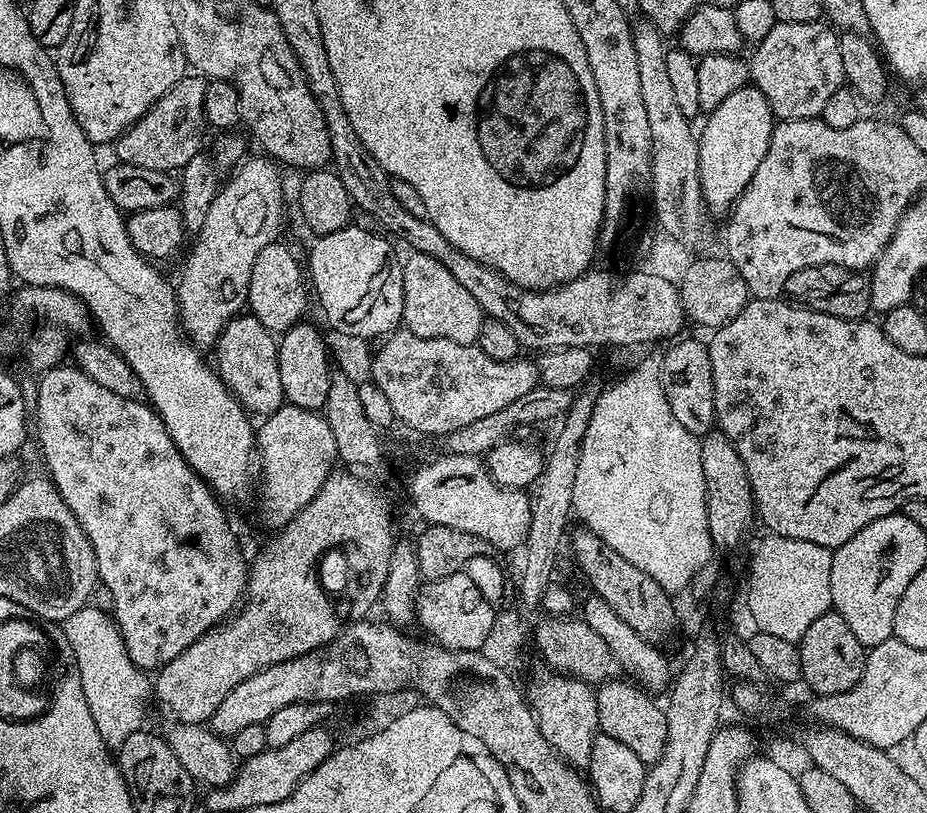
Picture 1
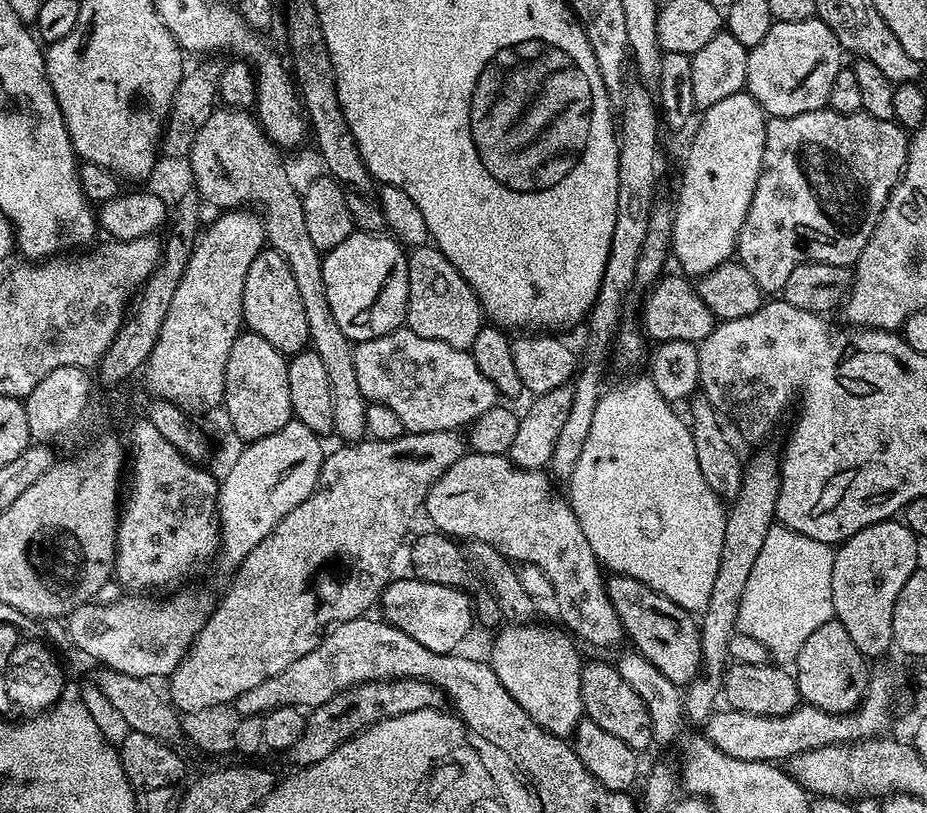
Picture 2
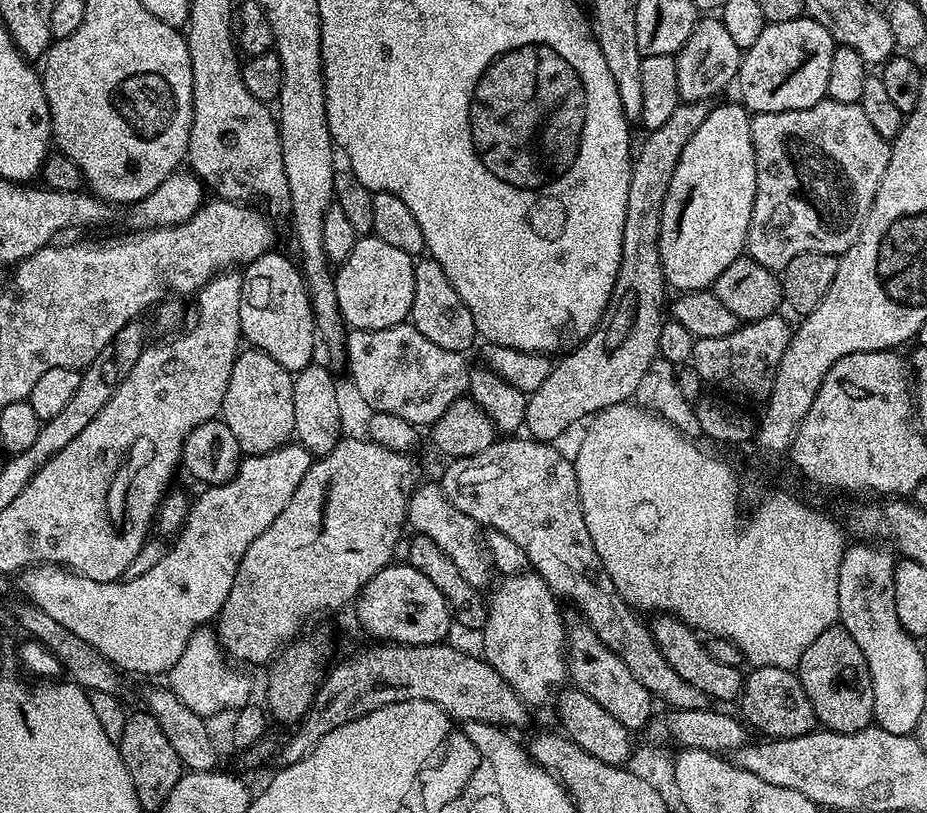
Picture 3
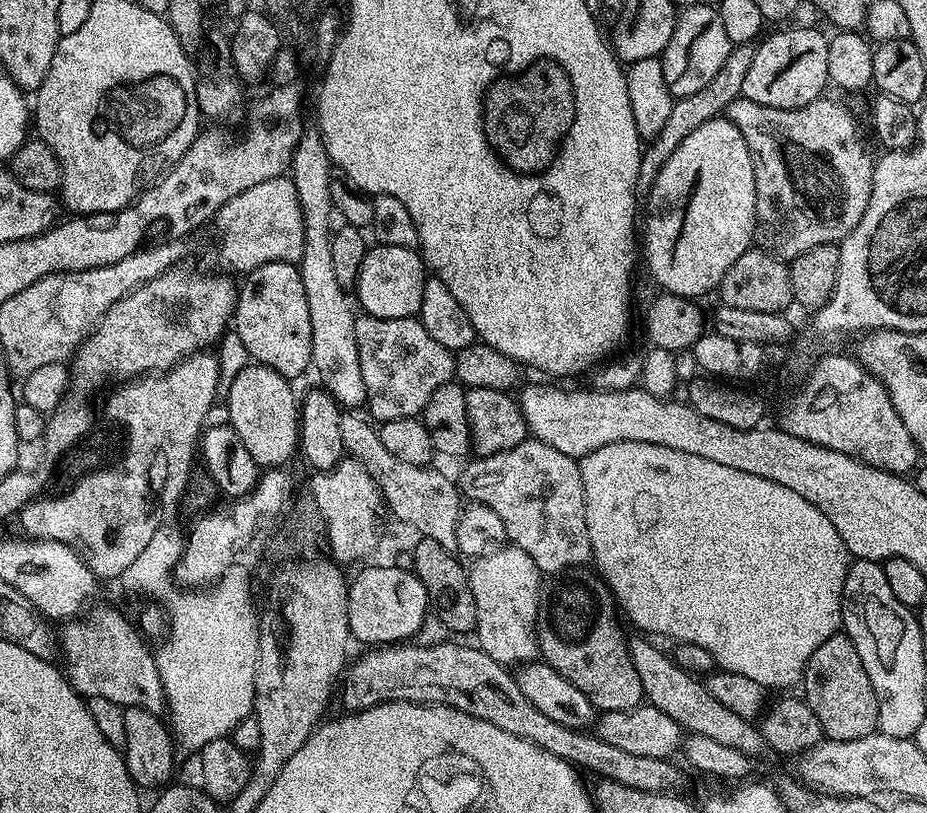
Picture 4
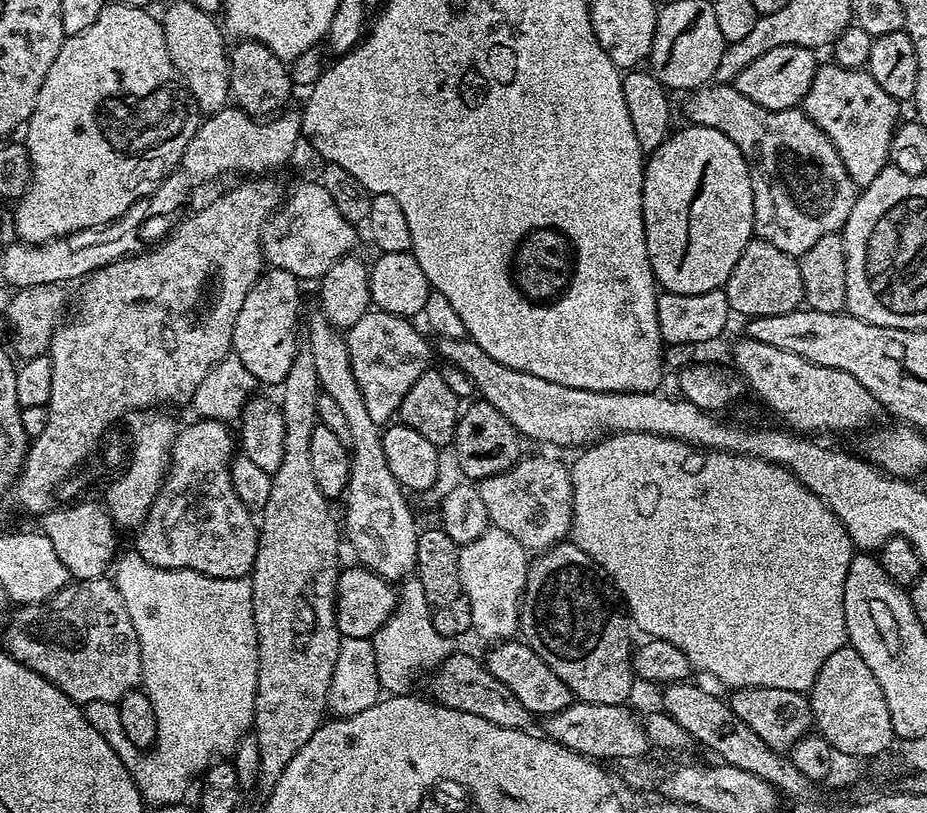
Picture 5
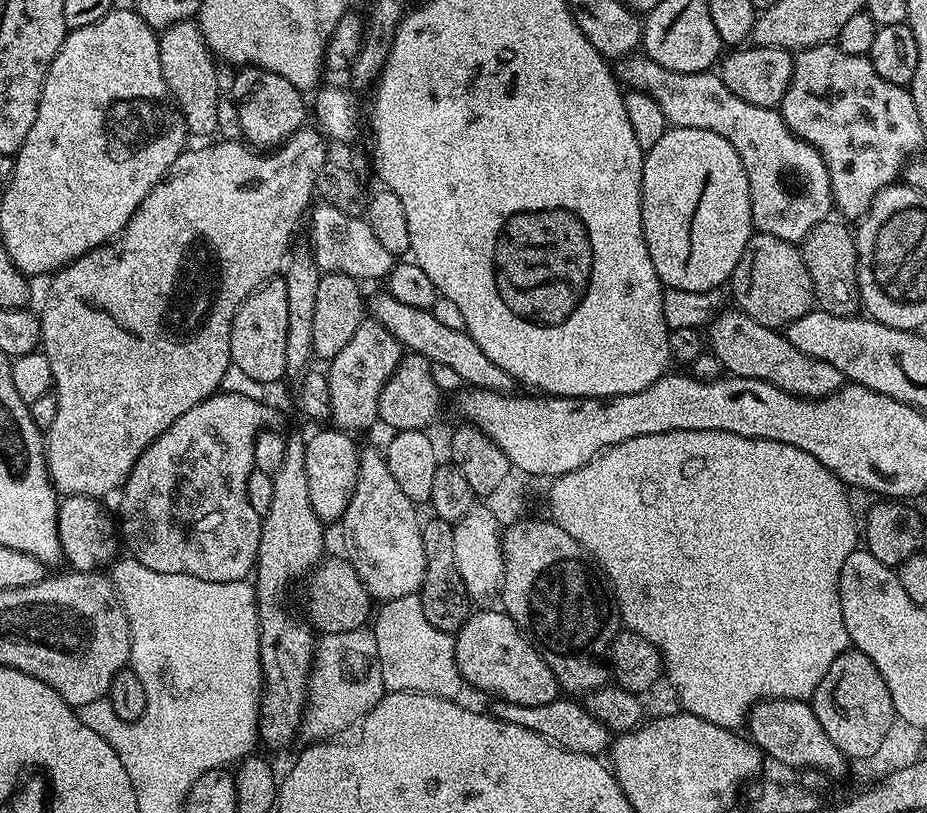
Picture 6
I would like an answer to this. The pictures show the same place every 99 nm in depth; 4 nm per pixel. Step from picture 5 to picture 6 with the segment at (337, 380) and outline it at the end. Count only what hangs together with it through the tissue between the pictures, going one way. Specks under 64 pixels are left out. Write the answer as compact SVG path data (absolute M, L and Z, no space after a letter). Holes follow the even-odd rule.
M364 448L360 453L358 462L358 478L354 486L354 494L346 506L342 517L344 524L344 548L346 559L352 563L358 578L366 586L368 595L373 601L385 602L392 599L406 598L417 595L424 581L424 571L426 570L426 554L422 550L422 527L421 517L416 517L417 505L413 504L406 494L398 487L398 482L394 482L394 474L390 474L385 453L375 452L372 448Z

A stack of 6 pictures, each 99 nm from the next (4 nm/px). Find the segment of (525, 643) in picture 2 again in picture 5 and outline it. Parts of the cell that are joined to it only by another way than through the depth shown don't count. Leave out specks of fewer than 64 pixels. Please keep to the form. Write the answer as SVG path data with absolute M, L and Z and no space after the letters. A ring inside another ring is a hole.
M489 526L482 538L474 538L474 542L463 545L458 554L458 574L462 578L462 590L466 590L466 598L470 602L470 618L472 628L487 642L511 640L520 630L520 606L524 599L526 574L530 563L529 549L523 548L518 538L510 538L506 530Z

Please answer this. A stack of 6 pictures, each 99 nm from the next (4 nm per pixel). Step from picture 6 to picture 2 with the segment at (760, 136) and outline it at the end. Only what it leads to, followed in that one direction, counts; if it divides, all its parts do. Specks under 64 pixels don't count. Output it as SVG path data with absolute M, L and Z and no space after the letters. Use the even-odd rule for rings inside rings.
M826 107L806 114L769 119L758 186L746 222L742 222L735 251L739 263L754 274L761 292L779 293L790 270L799 264L820 260L823 264L855 265L868 245L870 234L874 234L878 226L892 188L900 181L904 165L908 163L909 139L909 133L895 120L874 118L863 110L836 112Z

